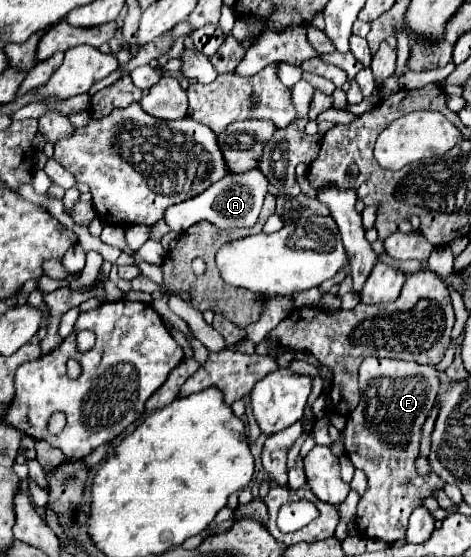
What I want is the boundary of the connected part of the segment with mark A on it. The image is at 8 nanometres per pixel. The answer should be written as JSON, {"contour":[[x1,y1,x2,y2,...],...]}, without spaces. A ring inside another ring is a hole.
{"contour":[[252,169,248,173,236,173,220,179,218,183,210,185,204,193,182,201,178,205,170,205,164,211,164,221,174,233,184,233,190,225,198,221,210,221,218,229,232,229,232,227,252,227,260,215,264,195,268,191,268,179,260,169]]}

